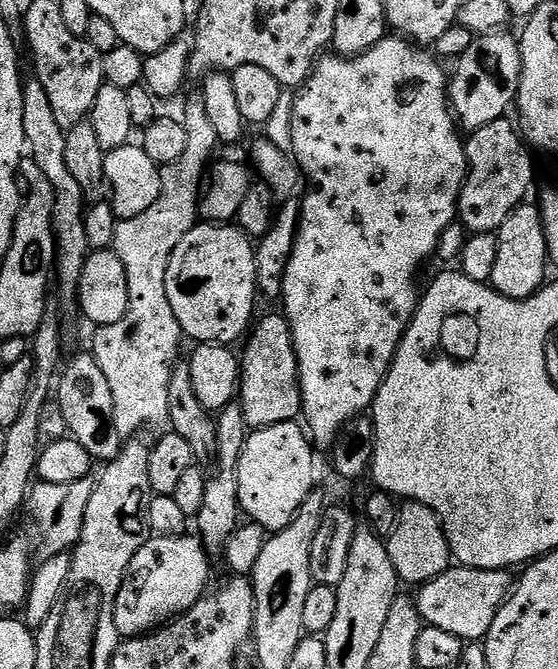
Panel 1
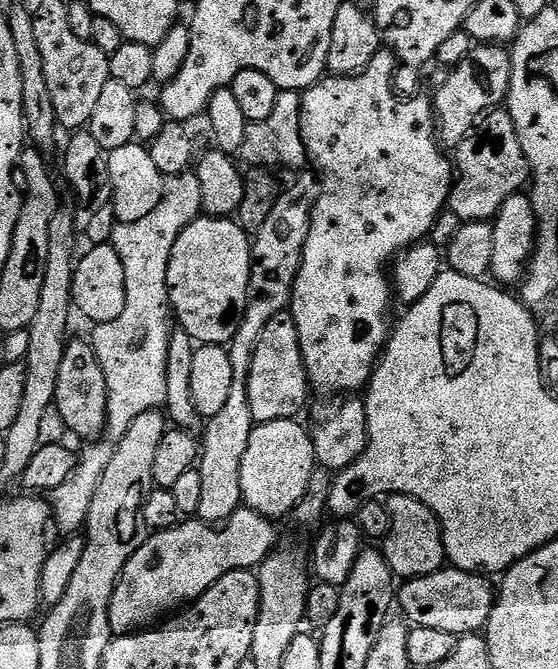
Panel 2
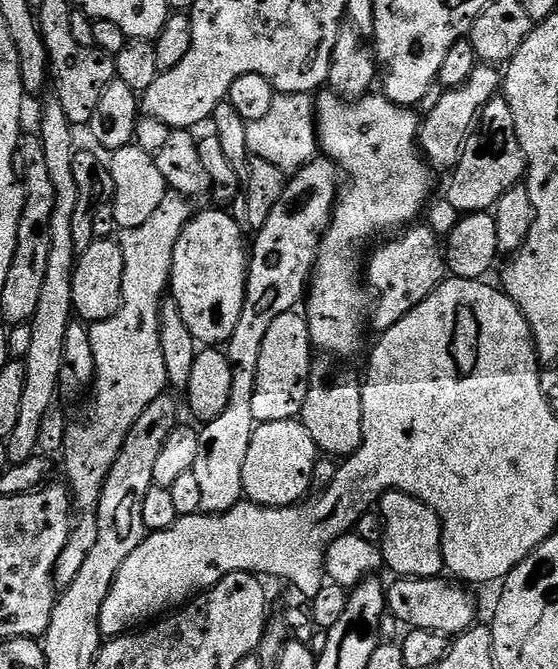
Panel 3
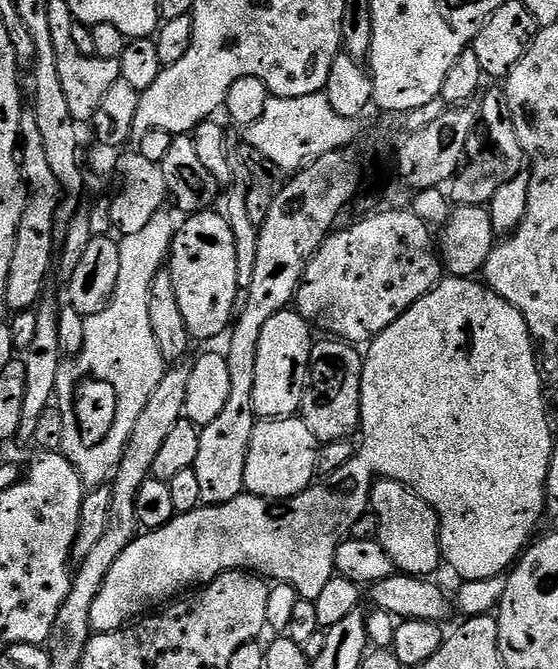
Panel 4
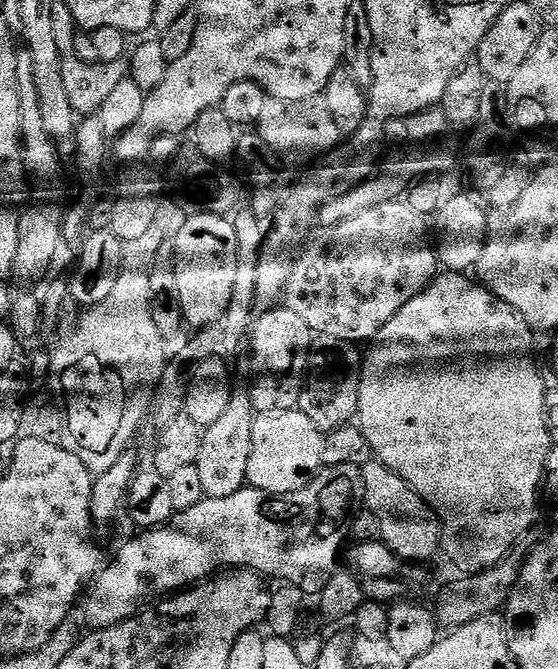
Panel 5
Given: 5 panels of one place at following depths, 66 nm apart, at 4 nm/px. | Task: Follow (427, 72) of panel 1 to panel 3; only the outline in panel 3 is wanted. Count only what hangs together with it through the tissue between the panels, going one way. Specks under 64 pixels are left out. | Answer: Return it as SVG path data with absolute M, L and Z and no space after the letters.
M331 90L321 91L315 97L315 102L316 135L320 137L319 151L327 159L333 160L345 177L352 176L352 185L349 186L348 192L339 193L338 203L332 210L332 223L325 230L324 239L320 242L316 264L310 277L310 291L306 296L306 319L313 349L337 358L349 358L348 356L354 355L364 344L366 317L370 312L370 296L362 283L360 247L371 236L383 237L393 230L411 225L415 221L412 219L419 212L421 215L425 211L433 195L431 192L434 172L420 151L418 141L422 120L411 107L396 104L383 94L369 94L359 100L345 100L343 96L338 96Z

